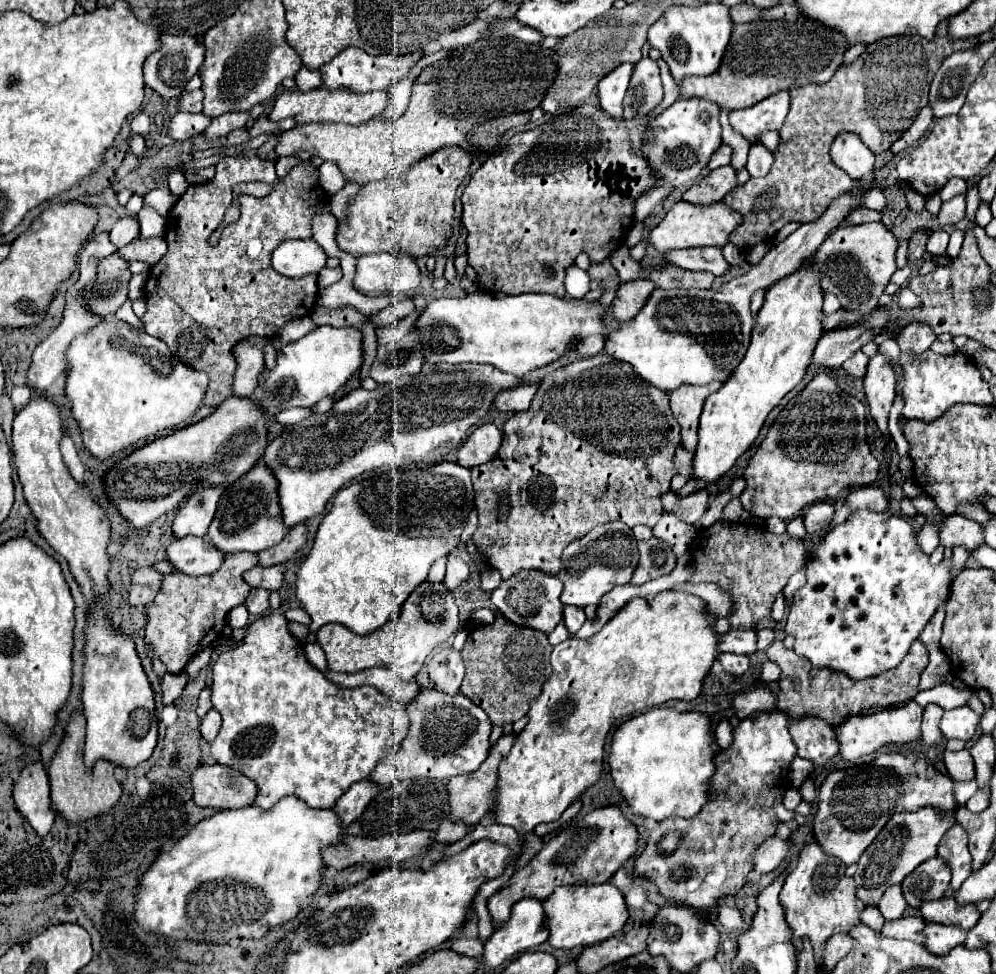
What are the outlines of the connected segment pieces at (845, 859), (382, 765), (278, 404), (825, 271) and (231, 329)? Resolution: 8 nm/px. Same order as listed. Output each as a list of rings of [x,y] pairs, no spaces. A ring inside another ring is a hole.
[[[885,752],[869,764],[833,770],[819,788],[817,814],[813,818],[815,840],[823,852],[839,858],[843,864],[855,864],[867,846],[895,812],[911,812],[923,806],[935,806],[943,816],[957,810],[953,780],[935,770],[921,752]]]
[[[435,686],[421,688],[415,700],[405,706],[413,732],[405,736],[399,750],[383,758],[373,772],[369,774],[371,782],[387,788],[395,782],[407,778],[431,778],[431,780],[449,780],[453,776],[475,772],[481,762],[489,756],[489,734],[491,720],[489,716],[473,704],[463,694],[447,696]]]
[[[319,326],[301,340],[293,340],[283,344],[277,352],[277,362],[273,368],[263,368],[259,376],[263,376],[263,386],[257,388],[261,396],[255,398],[257,408],[263,412],[267,420],[275,420],[281,410],[313,406],[325,396],[333,396],[361,366],[361,332],[353,326],[333,328]]]
[[[859,224],[859,226],[837,226],[831,236],[819,246],[811,258],[811,268],[821,278],[821,290],[833,292],[847,310],[869,314],[877,308],[877,300],[883,288],[889,284],[895,268],[897,238],[881,224]]]
[[[231,156],[223,158],[217,166],[217,174],[207,184],[189,186],[187,192],[177,200],[167,216],[167,254],[149,270],[149,278],[145,282],[147,294],[147,312],[141,316],[143,330],[149,336],[155,336],[167,344],[173,356],[177,356],[183,364],[203,370],[209,376],[209,388],[203,398],[203,404],[215,408],[225,398],[231,396],[235,358],[233,346],[245,336],[277,336],[281,328],[301,316],[307,316],[317,300],[317,278],[315,274],[303,278],[285,278],[279,276],[271,268],[271,252],[279,242],[287,238],[311,238],[311,204],[325,196],[317,182],[317,170],[309,164],[293,168],[285,178],[277,178],[275,160],[267,160],[261,156],[243,158]],[[239,182],[265,182],[271,186],[267,196],[251,196],[239,194],[233,196],[233,186]],[[233,202],[239,202],[239,220],[223,226],[221,238],[217,244],[209,244],[209,236],[223,224],[223,218]],[[175,320],[181,322],[181,328],[175,328]]]

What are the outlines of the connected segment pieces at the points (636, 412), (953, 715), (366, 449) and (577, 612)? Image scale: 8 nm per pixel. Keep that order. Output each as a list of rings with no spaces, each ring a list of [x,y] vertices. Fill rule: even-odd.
[[[599,354],[595,358],[581,358],[577,360],[577,374],[575,376],[567,376],[567,382],[565,384],[553,384],[545,390],[539,390],[529,406],[529,410],[523,410],[523,412],[515,412],[505,424],[503,424],[503,444],[499,448],[499,456],[495,460],[489,460],[487,464],[481,464],[481,466],[475,466],[471,470],[471,480],[473,480],[473,488],[475,488],[475,506],[477,506],[477,512],[479,512],[479,526],[473,534],[473,542],[477,544],[477,548],[485,554],[485,560],[489,566],[497,568],[501,572],[503,578],[509,578],[513,574],[517,574],[521,568],[535,568],[535,570],[541,570],[541,572],[549,572],[549,574],[559,574],[561,570],[561,552],[563,548],[575,540],[575,538],[581,538],[585,536],[591,528],[595,528],[597,524],[605,524],[605,522],[613,522],[613,520],[623,520],[629,528],[637,526],[637,524],[645,524],[645,526],[655,526],[661,512],[663,512],[663,506],[661,506],[661,500],[659,496],[663,492],[669,490],[669,482],[671,478],[677,474],[677,470],[673,468],[671,460],[673,460],[673,454],[675,454],[675,448],[681,444],[681,438],[679,438],[679,426],[677,426],[677,420],[673,418],[671,414],[671,408],[669,408],[669,398],[663,390],[647,384],[645,380],[641,380],[629,364],[623,364],[623,362],[615,362],[615,358],[611,356],[605,356],[605,354]],[[503,494],[509,494],[509,502],[511,502],[511,512],[509,512],[509,518],[501,524],[495,520],[495,508],[499,504],[499,498]]]
[[[969,706],[945,710],[941,718],[941,732],[945,738],[959,738],[959,740],[971,740],[979,724],[979,714],[975,714]]]
[[[423,364],[419,376],[403,376],[391,384],[367,392],[363,388],[351,390],[325,414],[315,414],[301,424],[287,426],[265,450],[263,462],[277,480],[277,494],[283,522],[291,528],[321,514],[329,498],[355,476],[375,468],[397,468],[401,464],[435,464],[449,454],[489,412],[493,396],[503,388],[515,388],[521,378],[499,372],[491,364]]]
[[[565,606],[565,610],[563,610],[563,622],[565,622],[569,634],[575,634],[575,632],[583,626],[583,622],[585,622],[585,612],[583,612],[583,608]]]

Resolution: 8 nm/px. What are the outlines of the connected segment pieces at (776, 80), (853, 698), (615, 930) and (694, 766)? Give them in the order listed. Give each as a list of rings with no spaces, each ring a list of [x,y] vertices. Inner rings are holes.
[[[795,4],[773,6],[755,22],[735,24],[717,72],[711,76],[683,78],[679,84],[679,98],[707,98],[721,110],[747,108],[779,90],[831,80],[841,66],[845,50],[847,44],[841,34],[803,20]]]
[[[775,640],[769,646],[767,656],[771,662],[781,666],[781,678],[779,678],[781,692],[777,696],[779,710],[789,712],[791,716],[803,716],[803,714],[819,716],[831,726],[841,724],[847,716],[859,714],[865,708],[889,708],[909,702],[917,694],[919,676],[929,664],[929,652],[921,640],[915,640],[915,644],[911,644],[911,652],[907,652],[907,656],[901,660],[899,666],[879,676],[869,676],[867,680],[851,680],[849,676],[843,676],[843,672],[831,672],[829,668],[809,666],[809,662],[803,656],[797,656],[793,650],[787,650],[781,640]]]
[[[609,882],[597,886],[559,886],[543,902],[543,910],[545,910],[545,926],[549,930],[549,944],[553,948],[563,950],[591,946],[609,940],[621,932],[621,928],[629,918],[623,892]]]
[[[651,708],[625,720],[613,734],[609,772],[613,784],[635,816],[665,820],[669,816],[693,818],[707,802],[713,766],[713,734],[703,712],[675,712]]]

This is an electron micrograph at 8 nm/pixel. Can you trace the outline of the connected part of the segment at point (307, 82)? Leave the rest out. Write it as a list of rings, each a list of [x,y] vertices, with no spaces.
[[[301,66],[299,72],[295,74],[295,82],[297,82],[299,90],[307,92],[307,90],[313,90],[313,88],[321,86],[321,74],[317,70],[309,70],[309,68]]]

